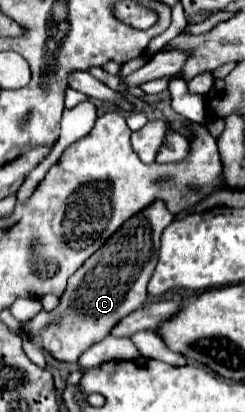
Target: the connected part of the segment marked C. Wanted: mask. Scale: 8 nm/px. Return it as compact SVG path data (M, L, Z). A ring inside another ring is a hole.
M163 200L151 202L147 208L131 216L71 278L61 304L53 312L41 310L29 324L27 334L37 334L43 348L57 360L75 362L93 344L111 334L113 326L139 310L147 300L147 282L159 258L161 232L175 220Z

